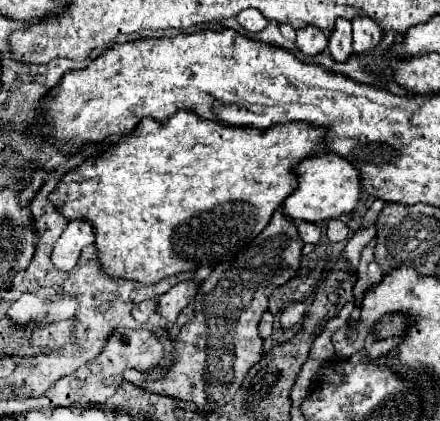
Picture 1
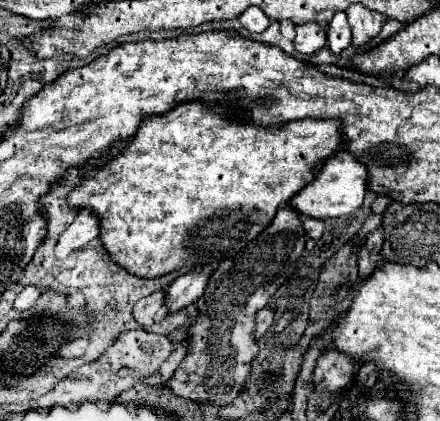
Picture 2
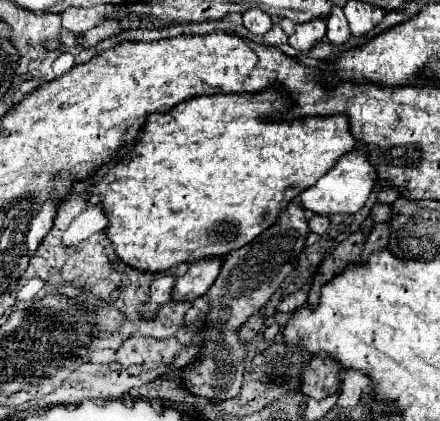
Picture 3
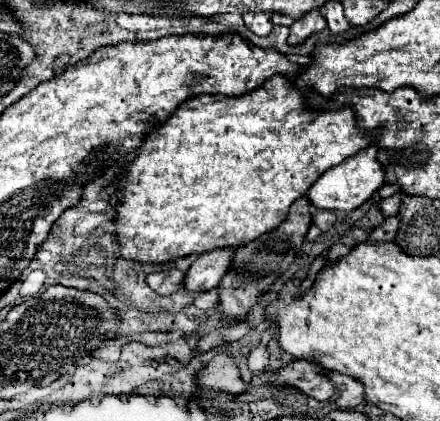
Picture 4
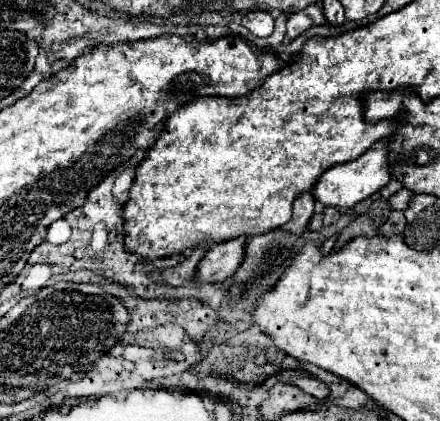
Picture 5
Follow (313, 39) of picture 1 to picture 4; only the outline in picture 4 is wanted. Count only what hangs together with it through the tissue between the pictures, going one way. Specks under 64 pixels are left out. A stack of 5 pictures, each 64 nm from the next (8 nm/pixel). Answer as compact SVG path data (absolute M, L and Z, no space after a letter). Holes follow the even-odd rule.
M308 12L308 16L302 16L300 20L294 20L294 24L290 26L290 36L288 36L288 44L300 44L302 40L306 40L310 34L320 32L326 28L326 20L320 12Z

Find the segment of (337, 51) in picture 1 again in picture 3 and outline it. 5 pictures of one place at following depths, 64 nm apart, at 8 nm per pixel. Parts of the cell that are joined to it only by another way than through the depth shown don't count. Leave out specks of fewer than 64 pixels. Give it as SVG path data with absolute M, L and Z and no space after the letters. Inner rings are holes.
M332 8L332 12L326 18L326 24L328 24L326 36L332 44L344 44L348 40L350 28L348 28L348 20L346 20L342 8Z

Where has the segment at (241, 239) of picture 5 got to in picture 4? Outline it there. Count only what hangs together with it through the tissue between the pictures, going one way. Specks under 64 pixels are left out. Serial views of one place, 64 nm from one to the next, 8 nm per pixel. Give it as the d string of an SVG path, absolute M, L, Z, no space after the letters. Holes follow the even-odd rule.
M216 248L212 252L200 254L194 264L188 268L184 286L190 292L196 290L212 290L220 284L220 280L226 274L226 268L232 266L232 256L236 248Z

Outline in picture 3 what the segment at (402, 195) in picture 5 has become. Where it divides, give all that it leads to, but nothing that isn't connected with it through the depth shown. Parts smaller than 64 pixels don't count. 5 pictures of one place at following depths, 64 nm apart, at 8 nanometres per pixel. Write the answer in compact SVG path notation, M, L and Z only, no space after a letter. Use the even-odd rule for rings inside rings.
M374 204L372 218L374 222L388 222L392 218L392 204Z

